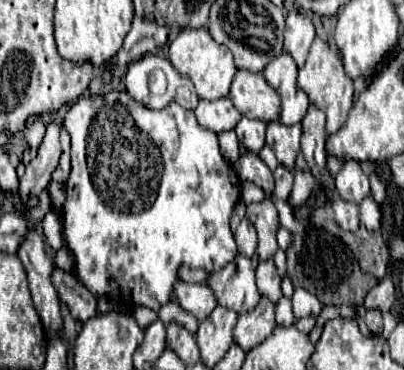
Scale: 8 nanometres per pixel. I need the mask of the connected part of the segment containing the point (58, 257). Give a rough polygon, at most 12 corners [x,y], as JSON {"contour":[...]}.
{"contour":[[65,246],[55,252],[55,266],[67,272],[73,260]]}

